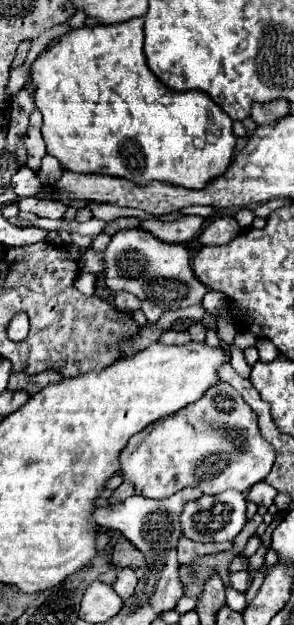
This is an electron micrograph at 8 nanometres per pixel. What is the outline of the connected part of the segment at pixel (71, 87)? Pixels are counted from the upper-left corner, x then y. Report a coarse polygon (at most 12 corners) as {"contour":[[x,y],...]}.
{"contour":[[143,18],[33,62],[47,154],[201,190],[233,120],[169,90]]}

